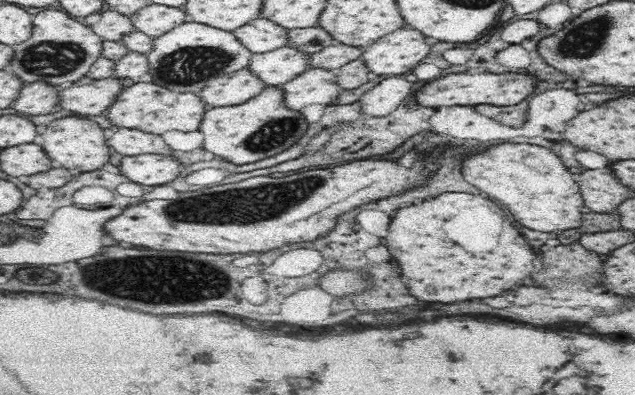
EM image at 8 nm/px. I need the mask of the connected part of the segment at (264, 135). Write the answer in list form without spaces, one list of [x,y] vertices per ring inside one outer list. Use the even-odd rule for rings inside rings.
[[[269,84],[261,94],[245,102],[211,107],[205,113],[200,129],[204,134],[205,150],[234,164],[245,164],[291,148],[307,132],[310,124],[302,110],[287,106],[284,85]]]

